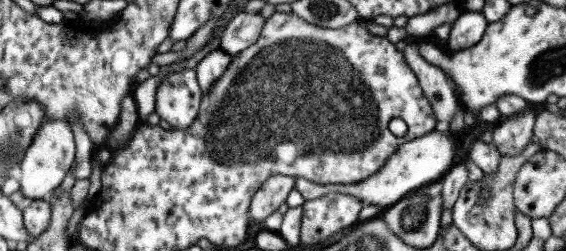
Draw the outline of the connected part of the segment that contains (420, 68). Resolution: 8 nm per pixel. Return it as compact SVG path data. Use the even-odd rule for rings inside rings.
M408 39L400 44L404 60L417 77L419 87L430 103L436 121L448 120L450 123L459 105L454 87L443 71L420 58L416 47L417 44L411 43Z

